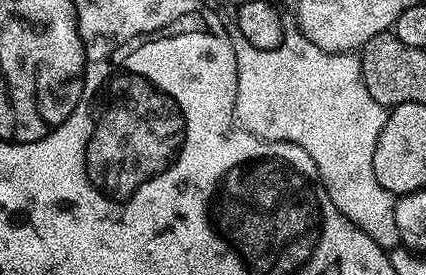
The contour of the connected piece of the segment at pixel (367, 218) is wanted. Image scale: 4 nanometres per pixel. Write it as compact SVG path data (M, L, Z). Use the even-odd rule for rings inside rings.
M235 19L224 20L224 28L234 46L238 70L236 91L236 123L260 140L277 140L298 146L314 158L318 166L320 183L324 192L337 206L339 212L366 234L379 242L380 248L391 250L401 245L398 224L395 221L395 197L374 178L374 146L388 112L366 90L360 73L360 57L350 52L327 52L310 42L299 30L285 31L282 42L274 50L258 50L242 38Z

